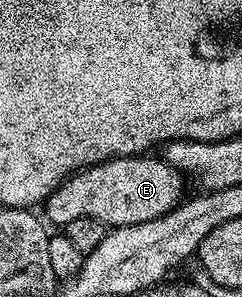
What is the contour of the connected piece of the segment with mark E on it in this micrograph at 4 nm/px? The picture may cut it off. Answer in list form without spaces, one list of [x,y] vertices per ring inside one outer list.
[[[131,157],[129,159],[109,159],[94,167],[84,167],[74,175],[69,175],[55,191],[47,197],[45,218],[51,224],[65,225],[77,219],[95,219],[107,229],[140,225],[156,217],[164,217],[183,202],[181,171],[171,167],[165,158]]]

